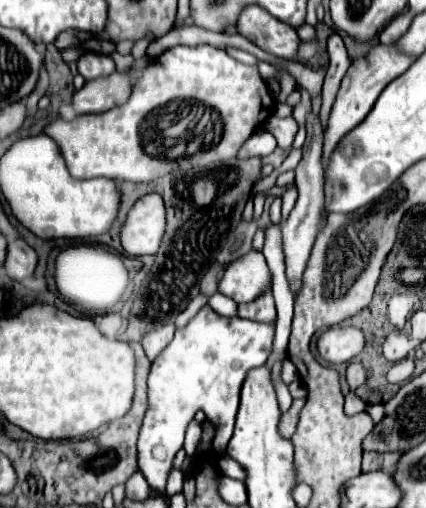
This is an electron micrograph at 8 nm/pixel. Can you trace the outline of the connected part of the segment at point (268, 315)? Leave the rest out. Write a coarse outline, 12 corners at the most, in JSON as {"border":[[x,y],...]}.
{"border":[[272,293],[238,305],[238,317],[274,321]]}

